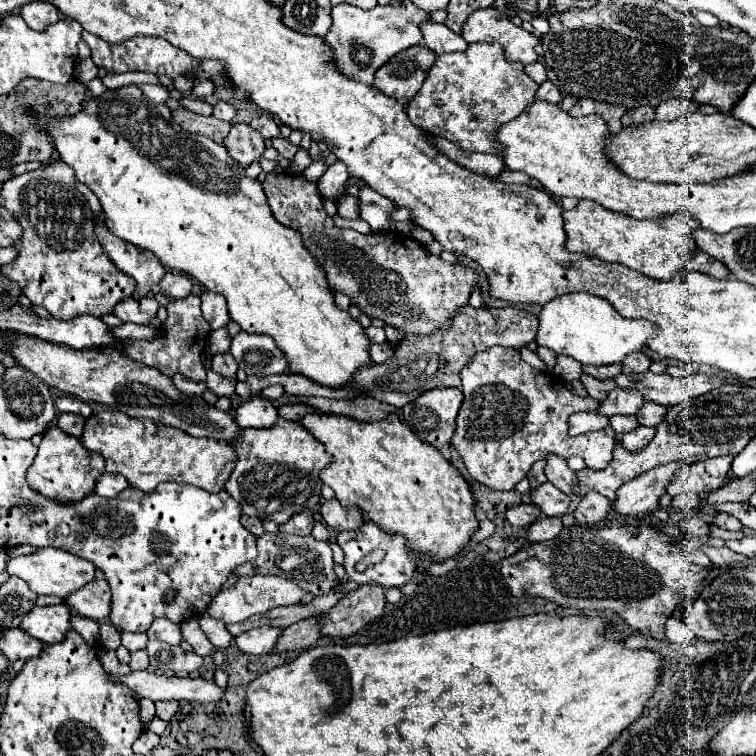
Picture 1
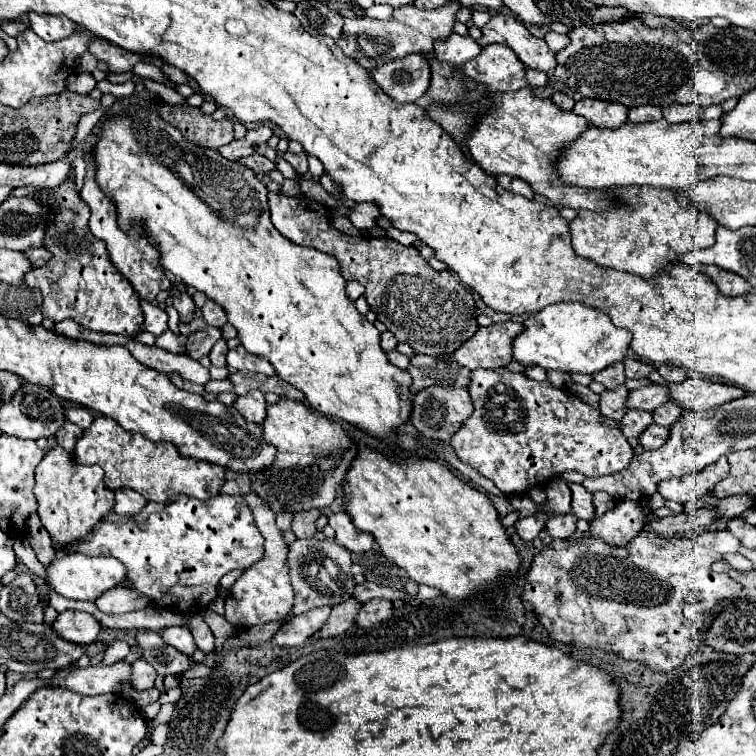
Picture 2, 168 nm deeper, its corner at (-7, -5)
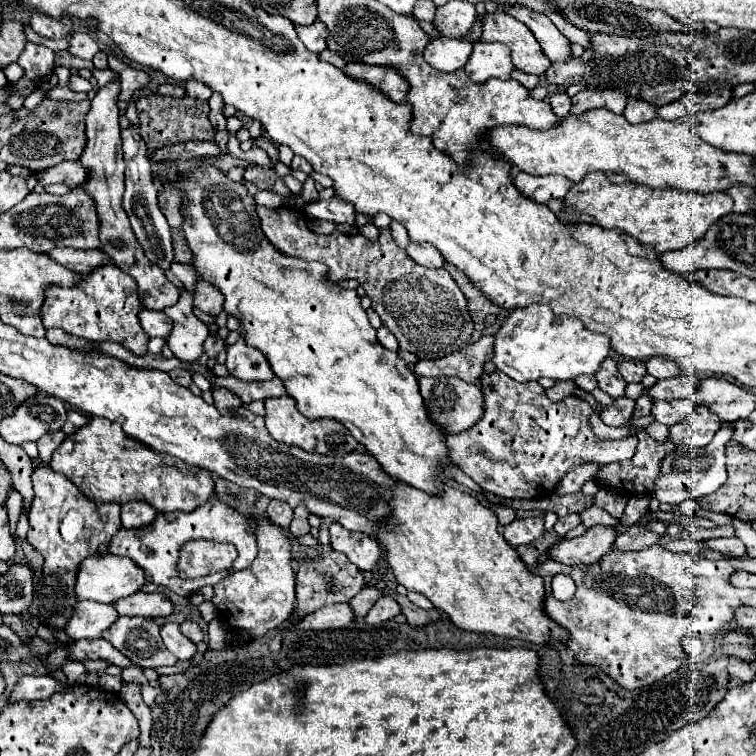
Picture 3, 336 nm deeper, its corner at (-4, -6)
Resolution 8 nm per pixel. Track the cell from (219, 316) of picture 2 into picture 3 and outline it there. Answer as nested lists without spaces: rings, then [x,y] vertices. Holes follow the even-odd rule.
[[[197,280],[195,282],[195,294],[193,294],[193,304],[211,314],[211,316],[217,316],[221,310],[223,310],[223,296],[221,292],[207,280]]]

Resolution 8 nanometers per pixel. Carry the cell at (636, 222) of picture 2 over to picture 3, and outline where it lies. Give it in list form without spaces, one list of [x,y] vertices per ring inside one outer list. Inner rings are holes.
[[[591,172],[589,176],[585,176],[585,180],[573,184],[571,192],[565,198],[565,204],[569,208],[591,214],[599,226],[619,228],[643,244],[653,244],[655,252],[663,254],[669,250],[685,248],[699,240],[715,220],[731,212],[733,198],[725,192],[701,194],[675,188],[653,190],[637,182],[615,184],[607,178],[605,172]]]

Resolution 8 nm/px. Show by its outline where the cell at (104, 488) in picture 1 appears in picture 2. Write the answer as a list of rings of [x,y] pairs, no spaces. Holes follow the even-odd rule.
[[[116,489],[114,495],[116,495],[114,511],[118,515],[136,515],[146,505],[146,499],[142,495],[136,495],[136,491],[132,489]]]

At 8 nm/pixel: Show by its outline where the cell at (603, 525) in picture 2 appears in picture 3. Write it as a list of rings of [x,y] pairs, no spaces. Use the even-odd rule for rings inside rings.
[[[589,528],[583,536],[563,538],[549,550],[549,558],[561,564],[577,566],[577,564],[593,564],[603,554],[609,552],[613,540],[617,538],[615,528]]]

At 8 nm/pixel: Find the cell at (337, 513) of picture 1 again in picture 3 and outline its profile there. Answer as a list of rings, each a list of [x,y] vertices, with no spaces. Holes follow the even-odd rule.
[[[331,524],[329,534],[331,534],[331,548],[345,554],[361,572],[377,570],[375,566],[381,558],[381,548],[371,536],[349,532],[341,528],[341,524]]]

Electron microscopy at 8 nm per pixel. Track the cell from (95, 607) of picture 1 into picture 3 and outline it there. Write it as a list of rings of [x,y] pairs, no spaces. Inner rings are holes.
[[[135,592],[133,596],[121,598],[115,602],[115,608],[121,616],[143,616],[143,618],[161,618],[171,614],[171,600],[161,592]]]

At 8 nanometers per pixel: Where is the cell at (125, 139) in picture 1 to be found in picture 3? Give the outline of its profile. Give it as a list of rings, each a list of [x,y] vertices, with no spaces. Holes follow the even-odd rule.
[[[205,168],[207,172],[201,176],[193,176],[193,180],[177,180],[177,184],[173,184],[173,180],[169,180],[169,188],[175,188],[175,190],[183,190],[187,194],[185,198],[185,208],[183,208],[183,216],[185,216],[185,224],[183,224],[183,232],[185,232],[185,238],[187,238],[187,244],[189,248],[193,250],[193,256],[195,256],[195,270],[197,270],[197,276],[203,278],[203,280],[209,280],[213,282],[213,286],[217,286],[223,296],[225,296],[225,312],[227,314],[233,314],[241,320],[241,330],[245,332],[245,342],[257,350],[261,350],[267,358],[269,358],[269,364],[275,372],[275,376],[279,376],[287,388],[287,394],[295,398],[297,402],[297,410],[301,414],[305,414],[307,418],[335,418],[335,420],[341,420],[341,424],[345,424],[345,428],[349,428],[349,432],[353,434],[353,438],[363,444],[367,448],[367,452],[371,452],[375,456],[375,460],[381,464],[381,468],[391,474],[395,480],[399,482],[405,482],[413,488],[419,488],[423,492],[429,492],[431,496],[435,494],[441,494],[441,486],[443,486],[443,478],[445,478],[445,472],[443,468],[451,464],[451,458],[449,458],[449,448],[445,444],[445,432],[433,424],[433,420],[429,418],[429,412],[425,410],[425,402],[423,402],[423,396],[419,394],[419,384],[417,384],[417,378],[415,374],[407,368],[407,362],[397,354],[397,352],[391,352],[387,348],[383,348],[381,344],[377,344],[377,338],[375,338],[375,328],[369,324],[369,318],[367,318],[367,312],[361,308],[359,304],[359,296],[355,294],[355,290],[343,290],[339,288],[337,284],[333,282],[327,282],[325,280],[325,266],[321,262],[305,262],[305,260],[297,260],[297,258],[289,258],[289,256],[281,256],[281,252],[277,252],[267,240],[265,240],[265,234],[261,234],[261,226],[257,224],[257,206],[255,206],[255,200],[253,196],[247,194],[247,188],[239,182],[233,182],[229,180],[223,172],[217,172],[215,168]]]

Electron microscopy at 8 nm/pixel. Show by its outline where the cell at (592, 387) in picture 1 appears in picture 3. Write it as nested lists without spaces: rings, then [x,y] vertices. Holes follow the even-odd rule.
[[[621,396],[613,402],[613,406],[607,406],[603,408],[601,412],[601,420],[607,424],[607,426],[627,426],[629,420],[633,418],[633,410],[635,410],[635,402]]]

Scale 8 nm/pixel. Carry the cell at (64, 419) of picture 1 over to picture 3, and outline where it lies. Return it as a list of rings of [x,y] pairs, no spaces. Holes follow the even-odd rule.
[[[57,430],[57,432],[49,432],[49,434],[45,434],[45,436],[41,436],[39,440],[37,440],[37,448],[39,448],[39,462],[47,462],[49,460],[49,456],[57,450],[57,446],[61,444],[61,440],[65,440],[65,434],[61,432],[61,430]]]

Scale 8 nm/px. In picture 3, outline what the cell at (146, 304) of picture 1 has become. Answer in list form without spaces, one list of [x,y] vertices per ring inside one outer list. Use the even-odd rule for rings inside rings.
[[[143,310],[139,314],[141,318],[141,326],[149,336],[157,336],[157,338],[167,338],[173,330],[173,320],[169,316],[165,316],[163,312],[155,312],[155,310]]]

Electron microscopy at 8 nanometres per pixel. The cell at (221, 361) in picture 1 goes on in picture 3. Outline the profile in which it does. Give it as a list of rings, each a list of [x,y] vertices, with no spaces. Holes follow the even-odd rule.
[[[209,334],[209,338],[205,340],[205,354],[209,356],[209,358],[215,358],[223,348],[225,348],[225,340],[221,340],[219,336],[215,336],[215,334]]]

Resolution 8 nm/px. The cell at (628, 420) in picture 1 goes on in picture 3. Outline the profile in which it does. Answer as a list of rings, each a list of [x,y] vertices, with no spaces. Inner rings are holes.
[[[643,394],[643,396],[639,396],[637,398],[637,402],[635,402],[637,406],[635,406],[635,416],[647,416],[647,414],[651,414],[651,398],[647,396],[647,394]]]

